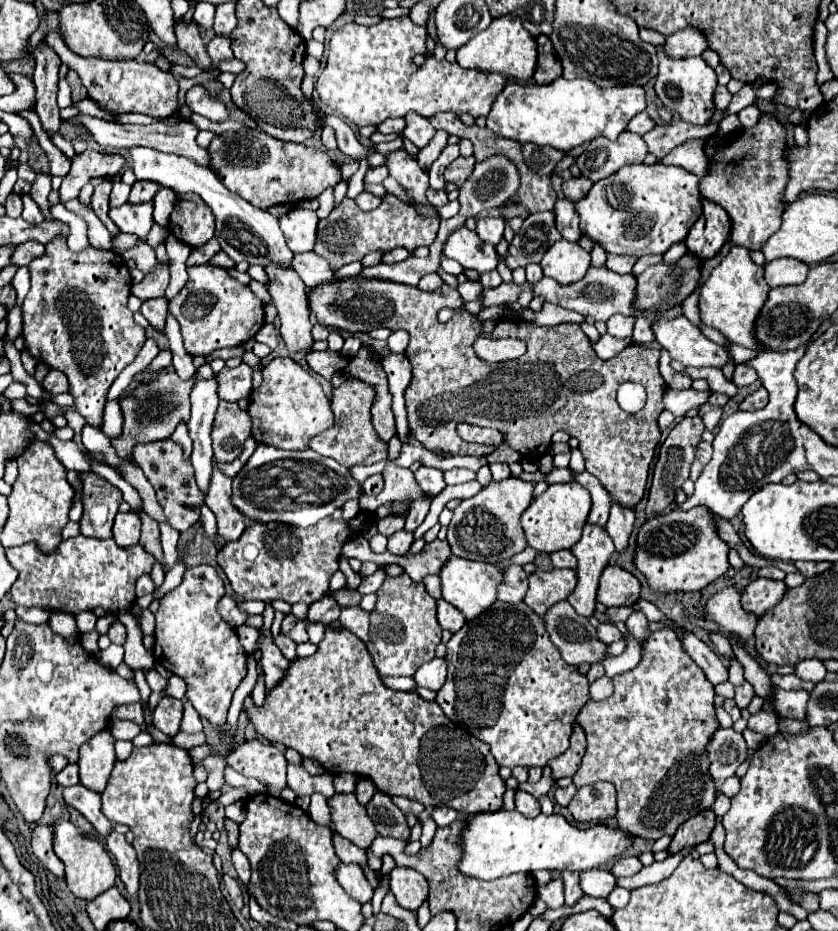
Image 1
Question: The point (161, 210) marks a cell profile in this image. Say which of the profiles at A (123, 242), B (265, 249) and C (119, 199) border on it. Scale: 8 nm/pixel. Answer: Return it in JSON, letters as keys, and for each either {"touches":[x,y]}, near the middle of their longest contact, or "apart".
{"A":"apart","B":{"touches":[168,189]},"C":"apart"}

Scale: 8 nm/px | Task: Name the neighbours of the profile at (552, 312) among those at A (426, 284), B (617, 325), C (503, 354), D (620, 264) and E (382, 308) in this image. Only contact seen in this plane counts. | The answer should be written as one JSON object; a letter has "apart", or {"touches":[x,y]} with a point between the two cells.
{"A":"apart","B":"apart","C":"apart","D":"apart","E":{"touches":[554,324]}}

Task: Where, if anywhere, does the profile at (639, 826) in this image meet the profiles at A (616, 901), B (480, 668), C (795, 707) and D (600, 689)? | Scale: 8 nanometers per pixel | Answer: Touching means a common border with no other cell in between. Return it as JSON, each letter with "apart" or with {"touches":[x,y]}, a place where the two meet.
{"A":"apart","B":{"touches":[578,711]},"C":"apart","D":{"touches":[608,696]}}

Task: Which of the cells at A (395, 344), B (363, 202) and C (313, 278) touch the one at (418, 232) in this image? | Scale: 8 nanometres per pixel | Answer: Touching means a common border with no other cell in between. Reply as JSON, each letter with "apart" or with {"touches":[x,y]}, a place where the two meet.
{"A":"apart","B":{"touches":[367,211]},"C":{"touches":[324,258]}}

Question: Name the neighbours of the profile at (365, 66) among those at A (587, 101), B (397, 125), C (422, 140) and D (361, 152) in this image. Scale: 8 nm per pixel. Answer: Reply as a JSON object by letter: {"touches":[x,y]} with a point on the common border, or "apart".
{"A":{"touches":[494,98]},"B":{"touches":[389,118]},"C":{"touches":[417,114]},"D":{"touches":[338,115]}}

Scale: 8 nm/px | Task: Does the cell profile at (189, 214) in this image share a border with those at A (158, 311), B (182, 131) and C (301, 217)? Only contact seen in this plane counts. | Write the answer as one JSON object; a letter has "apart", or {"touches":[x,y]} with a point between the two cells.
{"A":"apart","B":"apart","C":"apart"}

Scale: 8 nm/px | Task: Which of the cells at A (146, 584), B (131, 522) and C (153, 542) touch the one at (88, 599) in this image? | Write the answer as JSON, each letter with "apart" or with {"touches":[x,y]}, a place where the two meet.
{"A":{"touches":[135,583]},"B":{"touches":[123,546]},"C":{"touches":[148,551]}}

